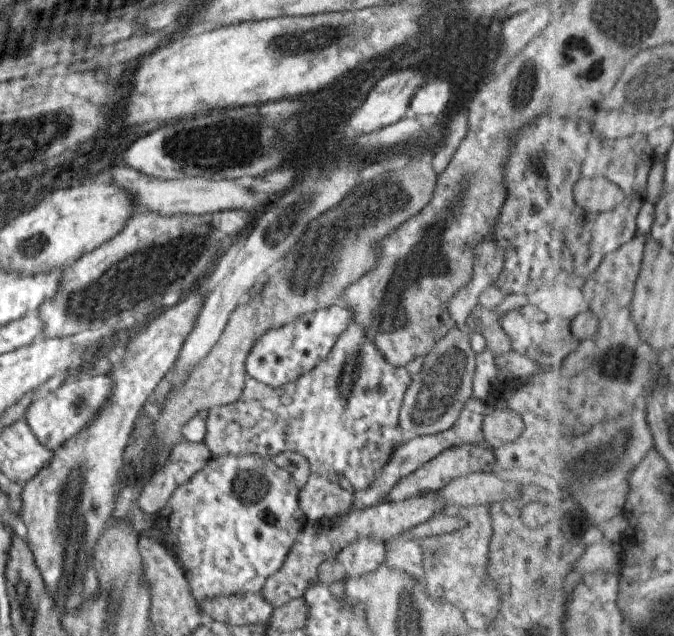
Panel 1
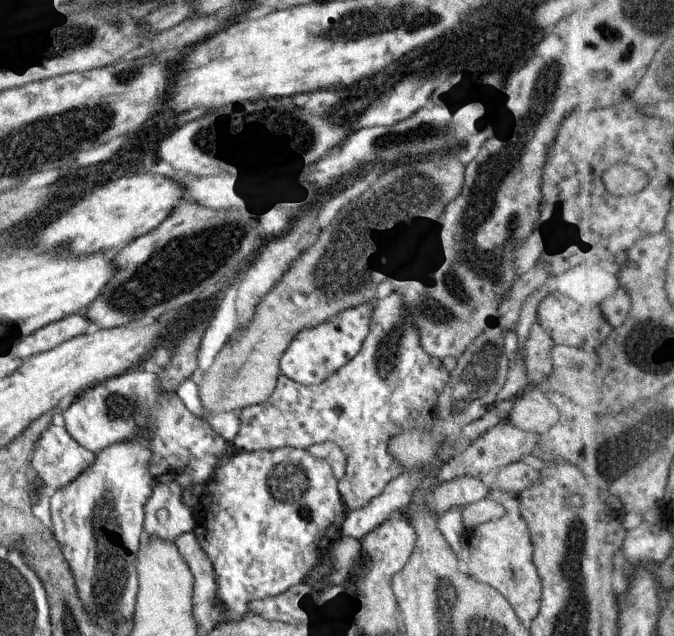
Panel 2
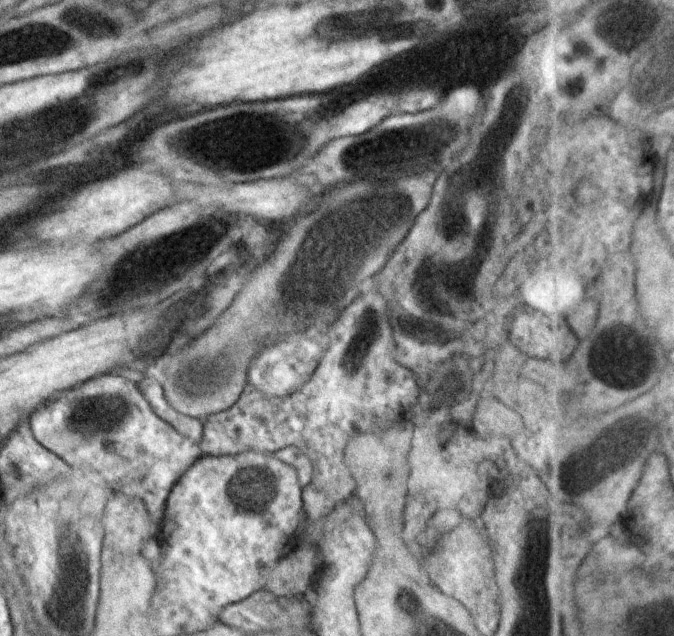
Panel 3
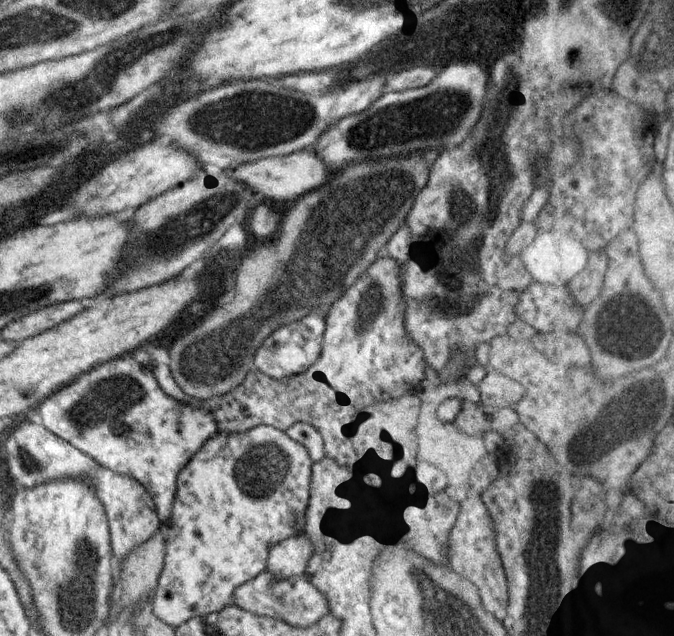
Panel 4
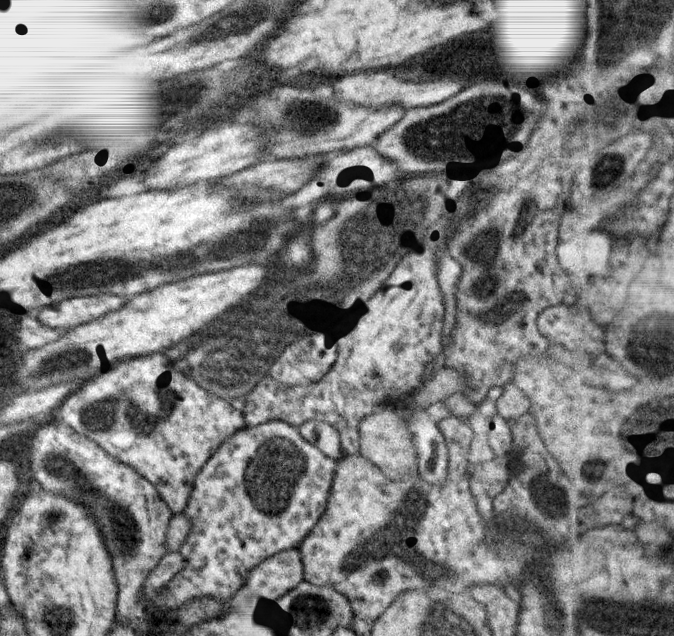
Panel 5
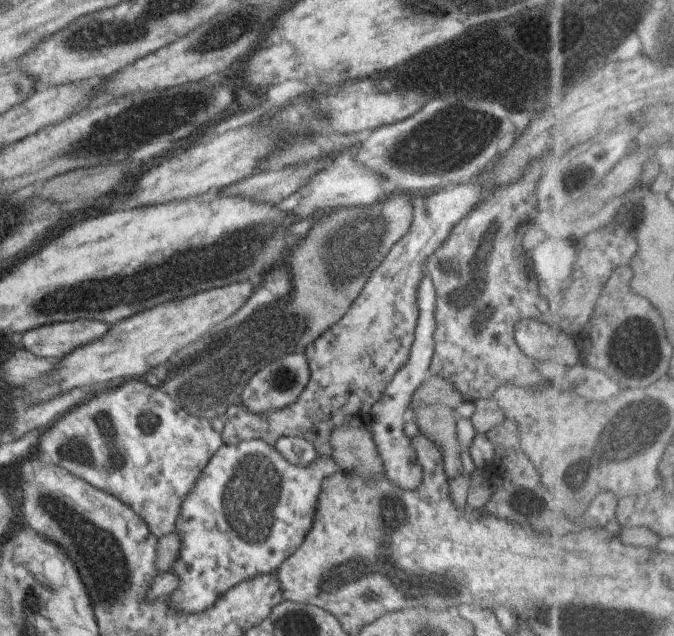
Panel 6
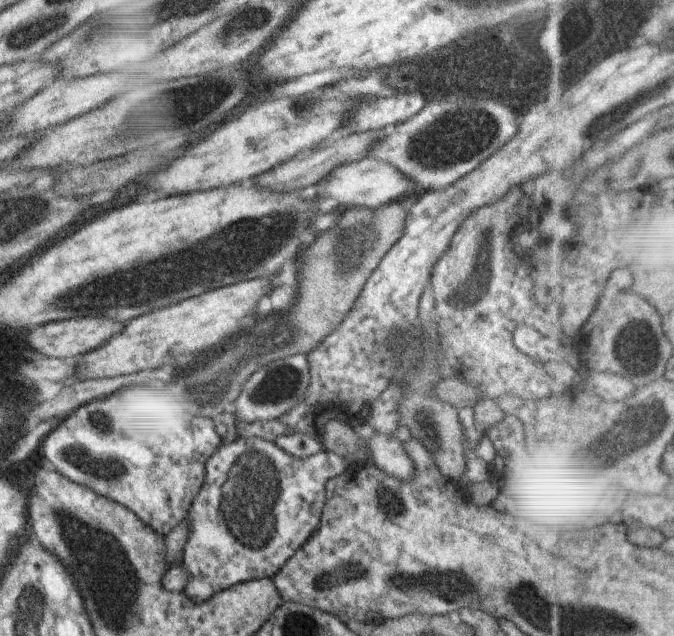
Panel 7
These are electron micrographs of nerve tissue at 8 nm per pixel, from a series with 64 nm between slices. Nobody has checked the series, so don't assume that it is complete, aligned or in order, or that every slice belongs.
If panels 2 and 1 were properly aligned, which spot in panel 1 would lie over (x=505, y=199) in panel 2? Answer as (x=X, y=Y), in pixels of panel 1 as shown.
(x=475, y=210)

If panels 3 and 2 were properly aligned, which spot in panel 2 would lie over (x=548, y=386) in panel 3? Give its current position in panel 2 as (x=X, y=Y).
(x=582, y=373)

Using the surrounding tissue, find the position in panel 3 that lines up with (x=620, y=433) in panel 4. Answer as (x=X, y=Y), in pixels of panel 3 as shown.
(x=612, y=461)

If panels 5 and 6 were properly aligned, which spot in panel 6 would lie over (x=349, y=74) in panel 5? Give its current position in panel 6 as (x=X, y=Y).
(x=313, y=92)

